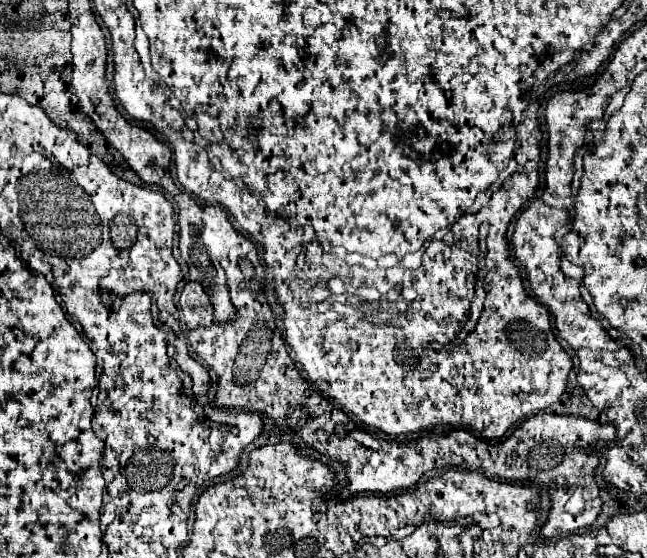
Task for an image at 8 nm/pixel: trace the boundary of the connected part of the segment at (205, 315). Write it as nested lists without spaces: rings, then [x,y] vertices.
[[[189,281],[181,291],[179,305],[183,309],[185,323],[187,323],[189,329],[207,327],[207,325],[213,323],[213,307],[211,307],[207,293],[203,291],[201,283]]]

